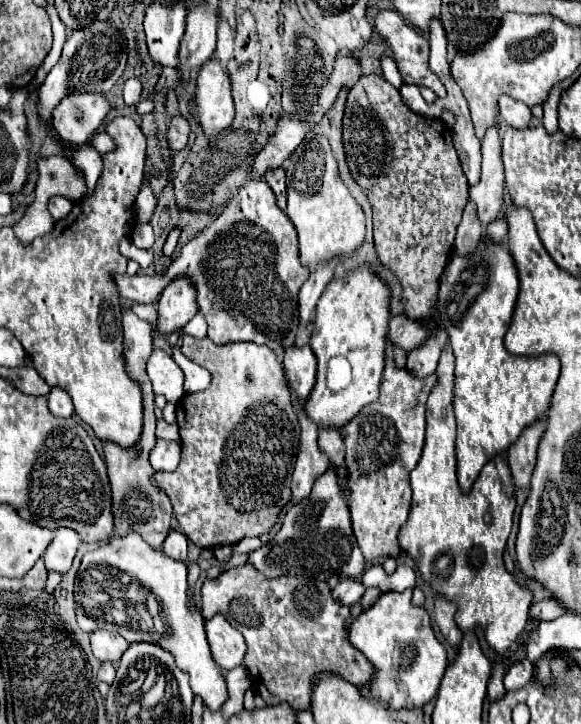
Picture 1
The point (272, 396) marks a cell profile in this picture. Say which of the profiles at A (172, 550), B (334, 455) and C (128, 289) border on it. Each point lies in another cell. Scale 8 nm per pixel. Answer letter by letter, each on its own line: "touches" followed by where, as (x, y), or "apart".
A: touches (184, 534)
B: apart
C: touches (243, 340)

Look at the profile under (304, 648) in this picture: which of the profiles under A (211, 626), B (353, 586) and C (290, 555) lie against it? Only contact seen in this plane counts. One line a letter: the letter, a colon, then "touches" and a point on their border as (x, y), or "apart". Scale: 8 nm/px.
A: touches (232, 627)
B: touches (338, 600)
C: touches (283, 575)

